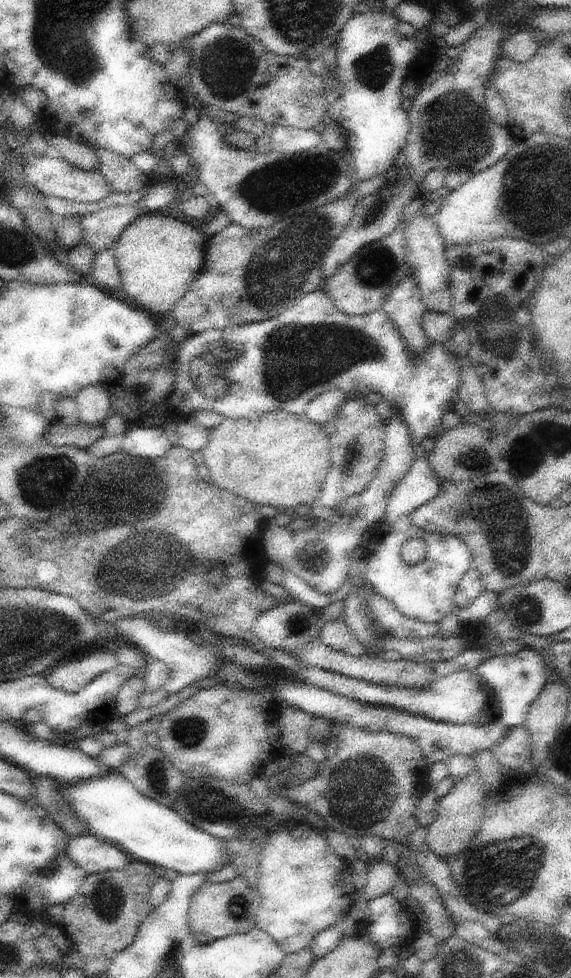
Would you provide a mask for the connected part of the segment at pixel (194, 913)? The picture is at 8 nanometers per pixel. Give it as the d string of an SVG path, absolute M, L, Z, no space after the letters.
M246 876L224 882L206 883L192 897L189 910L190 928L194 934L206 934L214 941L238 933L247 933L257 926L256 917L260 906L258 886L250 886Z

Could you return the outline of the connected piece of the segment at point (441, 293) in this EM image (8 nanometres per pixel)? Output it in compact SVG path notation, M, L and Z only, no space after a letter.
M420 209L406 223L404 238L406 238L406 244L408 245L407 262L413 265L418 290L421 292L422 302L426 305L427 310L454 315L454 312L452 312L450 267L445 255L444 238L438 230L435 218L422 214Z

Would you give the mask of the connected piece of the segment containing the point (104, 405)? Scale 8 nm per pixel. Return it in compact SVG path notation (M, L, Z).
M103 384L82 388L75 396L78 402L80 421L86 424L103 424L110 418L110 389Z

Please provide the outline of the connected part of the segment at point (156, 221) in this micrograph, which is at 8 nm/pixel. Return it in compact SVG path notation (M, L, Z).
M150 212L139 216L118 237L114 247L115 258L120 276L122 276L122 289L132 300L136 300L144 310L164 314L171 311L188 292L201 268L204 266L205 244L208 235L198 232L190 224L176 220L162 213Z

